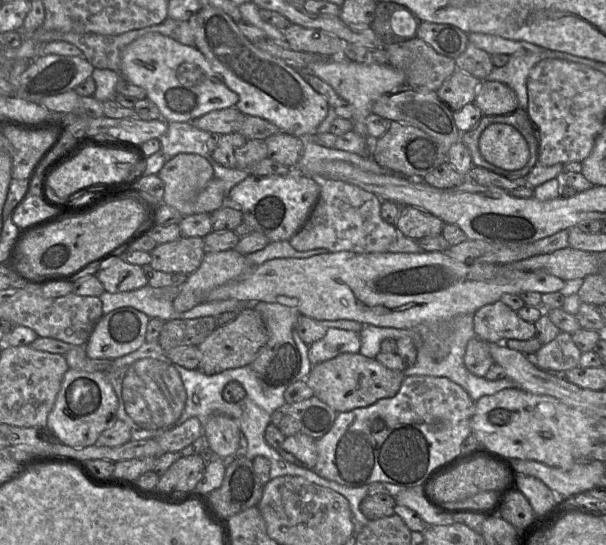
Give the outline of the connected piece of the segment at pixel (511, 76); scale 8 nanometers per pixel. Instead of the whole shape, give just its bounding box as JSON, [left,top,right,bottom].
[485,50,560,110]

